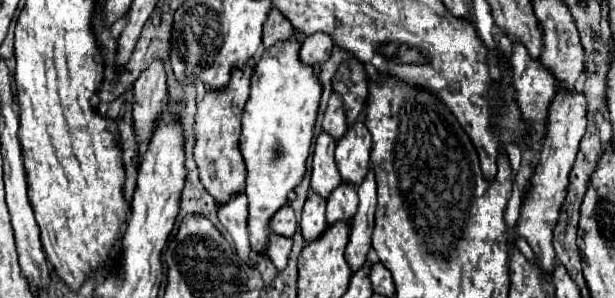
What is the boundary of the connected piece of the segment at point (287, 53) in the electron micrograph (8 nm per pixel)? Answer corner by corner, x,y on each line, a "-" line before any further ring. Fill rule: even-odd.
312,34
302,46
296,36
290,42
278,42
262,52
252,76
250,98
242,116
240,150
248,168
248,234
252,252
264,254
270,236
270,218
288,204
288,194
302,182
306,158
312,144
312,128
316,124
322,88
314,70
330,58
332,38
328,34
-
300,48
300,60
298,60
-
308,64
308,66
304,66

